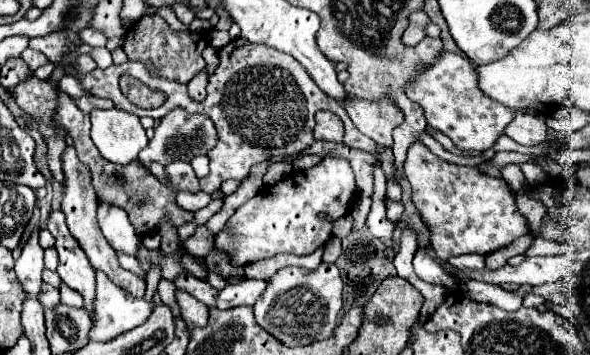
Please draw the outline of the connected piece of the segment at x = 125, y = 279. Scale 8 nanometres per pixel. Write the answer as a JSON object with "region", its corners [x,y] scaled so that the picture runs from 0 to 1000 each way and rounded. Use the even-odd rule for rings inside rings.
{"region":[[[112,411],[108,434],[105,434],[105,479],[108,479],[108,496],[112,496],[112,546],[108,546],[108,563],[105,563],[105,597],[110,603],[112,628],[120,659],[132,676],[136,693],[139,693],[153,744],[156,744],[156,755],[180,766],[200,806],[207,806],[210,817],[217,817],[224,834],[241,839],[244,823],[247,823],[244,783],[231,777],[220,761],[210,761],[200,744],[197,710],[186,699],[183,676],[173,665],[173,654],[166,642],[166,625],[163,625],[166,558],[163,558],[163,541],[159,541],[159,530],[153,518],[153,485],[146,479],[146,462],[139,462],[132,451],[125,411]]]}

